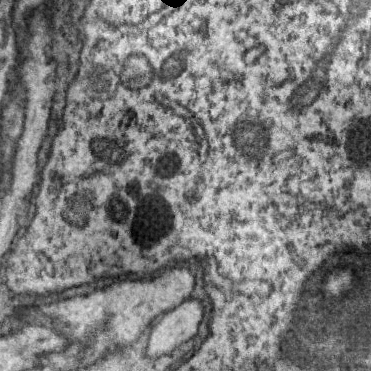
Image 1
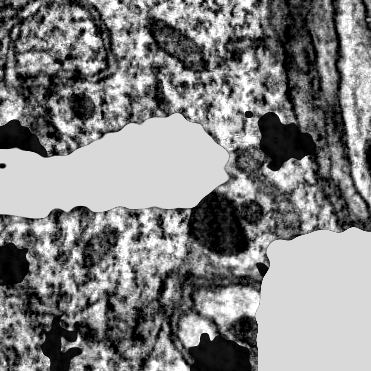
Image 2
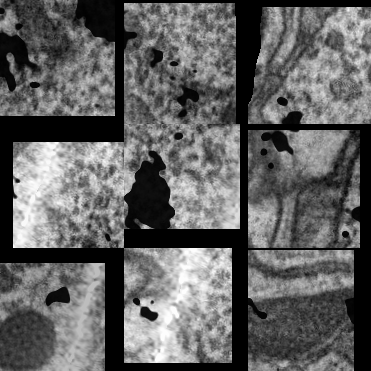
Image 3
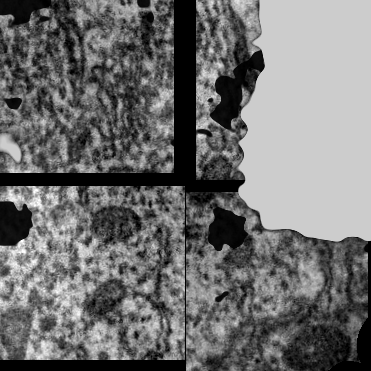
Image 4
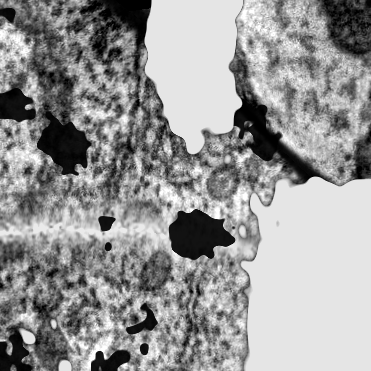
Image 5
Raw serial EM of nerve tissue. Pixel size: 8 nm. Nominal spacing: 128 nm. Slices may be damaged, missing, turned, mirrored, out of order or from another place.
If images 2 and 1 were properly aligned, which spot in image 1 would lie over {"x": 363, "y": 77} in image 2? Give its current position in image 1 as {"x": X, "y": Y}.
{"x": 7, "y": 77}

